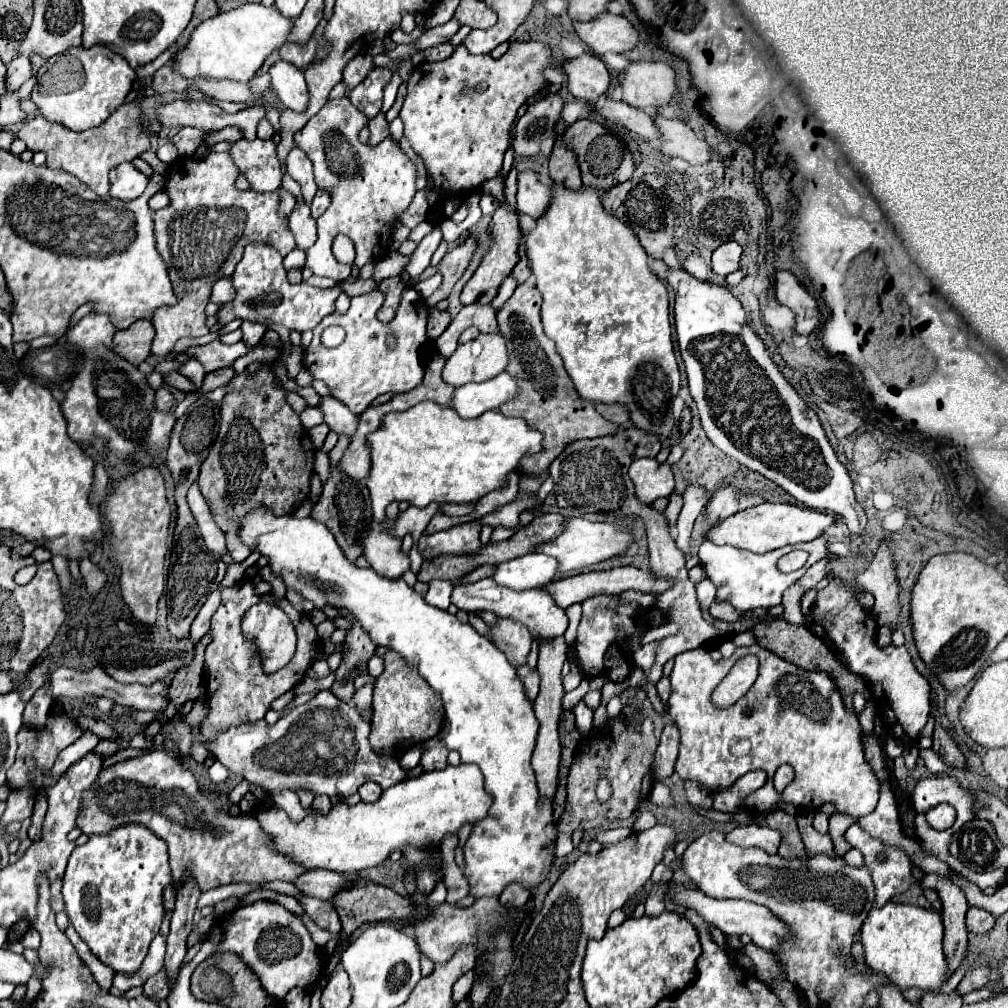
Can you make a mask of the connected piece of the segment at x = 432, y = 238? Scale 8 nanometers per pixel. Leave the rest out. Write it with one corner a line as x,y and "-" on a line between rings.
437,228
437,230
433,230
431,234
427,234
427,236
419,242
419,246
415,248
415,252
409,256
409,262
407,262
407,266
403,268
403,272
405,272
409,278
419,278
419,274
429,266
431,256
433,256
433,252
437,250
439,242
441,242
441,230

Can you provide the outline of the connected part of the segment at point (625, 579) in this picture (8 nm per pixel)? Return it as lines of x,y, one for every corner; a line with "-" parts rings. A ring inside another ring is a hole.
623,566
623,568
613,568
613,570
593,570
593,572
583,572
583,574
575,574
575,576
569,576
569,578
559,578
559,580
553,580
549,582
543,590
547,590
555,604
561,606
561,608
567,608
575,602
583,602
587,598
593,598
597,594
621,594
625,590
639,590
639,592
659,592
659,590
667,590
671,588
671,582
667,582
667,578
655,578
649,570
643,572
635,566

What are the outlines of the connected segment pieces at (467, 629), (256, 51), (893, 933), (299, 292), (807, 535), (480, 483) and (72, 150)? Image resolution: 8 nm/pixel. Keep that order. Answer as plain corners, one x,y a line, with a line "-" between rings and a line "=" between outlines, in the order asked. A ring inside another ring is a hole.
265,506
255,508
243,520
239,530
239,538
271,558
271,568
277,574
283,574
285,586
295,588
301,596
311,600
317,608
331,604
335,608
343,608
353,612
353,616
361,622
361,626
375,638
377,646
389,646
391,650
403,654
403,658
413,666
417,664
419,674
435,688
443,698
445,716
451,724
447,738
443,742
449,750
457,750
461,754
461,762
473,762
481,768
485,778
485,792
493,798
489,808
489,816
477,820
473,830
465,842
465,870
463,876
469,882
469,894
473,898
483,896
501,896
503,888
511,882
521,884
525,890
531,890
547,880
553,860
555,860
555,844
557,830
553,822
553,808
547,798
541,798
535,772
531,766
531,754
537,742
539,722
535,718
533,706
525,696
523,682
519,680
515,668
509,664
505,654
497,650
487,638
483,638
471,624
459,622
447,610
439,610
429,606
421,594
405,584
405,580
387,580
379,576
373,568
357,568
347,562
343,552
339,550
333,534
313,518
297,518
297,516
279,516
275,518
271,510
=
243,4
235,10
221,12
213,18
203,20
189,36
189,42
173,54
173,70
185,80
211,78
211,80
235,80
249,82
263,60
283,44
287,44
287,34
291,32
293,20
279,14
275,6
263,4
=
887,902
883,908
873,908
861,928
861,944
865,950
865,964
885,974
899,988
923,988
937,992
945,982
947,962
943,958
943,922
933,910
911,904
=
255,242
245,248
245,254
241,262
237,264
237,270
233,274
233,284
237,290
237,296
231,304
223,304
219,316
221,324
231,322
233,318
251,320
251,322
263,322
267,320
275,324
283,324
287,328
293,328
297,332
313,330
325,316
335,312
335,300
341,294
341,288
335,286
331,290
315,290
301,284
289,284
287,270
283,268
283,256
279,256
277,250
271,250
271,246
263,242
=
757,504
747,510
741,510
723,522
715,524
709,528
703,538
711,540
719,546
729,544
735,548
745,548
751,552
771,552
775,548
787,546
787,544
797,544
797,542
809,542
815,540
819,534
823,534
825,528
835,524
835,516
811,510
811,508
801,508
795,504
=
421,402
403,412
389,412
383,416
377,432
367,436
371,450
371,472
367,486
371,490
373,518
379,524
386,524
385,510
391,502
409,502
418,508
429,503
467,504
477,502
481,496
503,486
505,476
517,470
519,458
527,452
539,452
543,436
531,428
521,418
505,418
497,410
485,412
477,418
463,420
453,408
443,408
433,402
=
135,102
119,106
107,118
107,122
85,132
71,132
59,124
47,122
43,116
35,116
23,122
23,126
17,132
17,138
23,140
31,152
45,152
47,154
45,164
49,168
73,174
101,198
109,194
109,180
107,180
109,170
121,162
131,162
141,152
149,150
149,136
141,126
141,110

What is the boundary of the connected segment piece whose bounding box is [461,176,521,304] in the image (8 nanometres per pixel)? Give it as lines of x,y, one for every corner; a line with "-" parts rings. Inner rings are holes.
501,176
499,178
493,178
491,182
483,184
483,190
495,194
501,202
501,206
495,210
493,214
493,220
491,220
491,232
493,232
493,244
491,244
491,250
489,254
483,258
481,266
477,268
477,272
473,274
473,278
467,282
467,286
463,288
461,292
461,302
463,304
489,304
495,294
499,292
499,286
501,282
511,274
513,266
519,262
519,256
517,256
517,246
521,242
521,228
519,228
519,218
515,212
511,212
507,206
505,206
505,200
503,200
503,180

